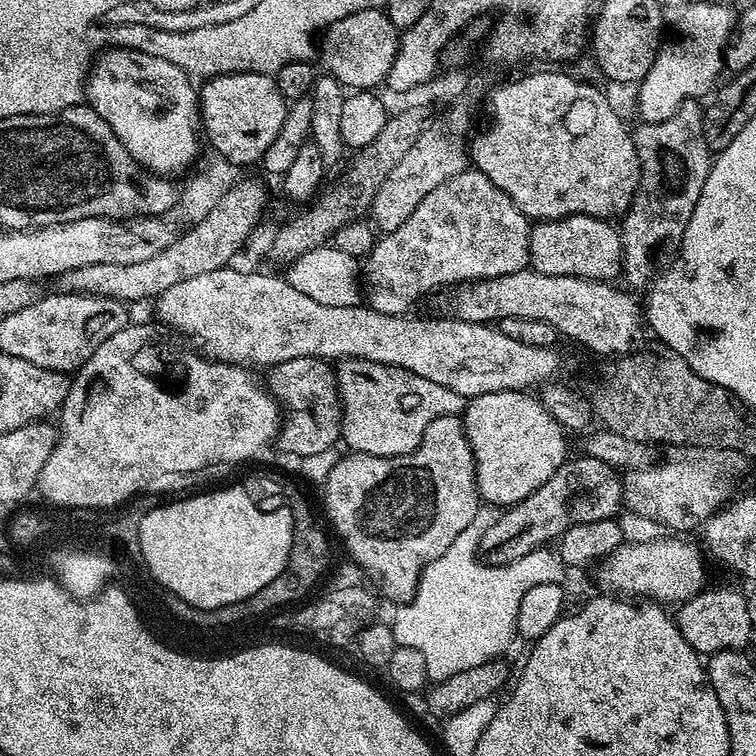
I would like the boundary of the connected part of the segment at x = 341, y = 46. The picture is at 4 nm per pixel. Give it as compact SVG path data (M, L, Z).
M371 8L370 10L358 10L358 14L346 14L338 22L328 25L323 29L324 41L318 44L318 60L324 63L323 71L334 77L336 81L344 85L348 90L376 90L383 85L390 74L390 66L394 66L394 58L398 54L400 36L394 24L384 10Z

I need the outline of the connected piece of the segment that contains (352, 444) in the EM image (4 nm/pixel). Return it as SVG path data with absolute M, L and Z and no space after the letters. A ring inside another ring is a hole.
M341 360L335 365L335 370L336 385L340 391L340 435L343 443L348 443L347 447L354 452L370 454L371 456L405 456L410 454L414 450L418 450L418 446L422 442L422 434L429 432L434 418L460 416L466 403L466 397L462 394L454 394L454 390L448 389L447 386L438 386L438 382L430 382L426 378L418 378L418 374L410 374L410 370L402 370L398 366L386 366L369 360Z

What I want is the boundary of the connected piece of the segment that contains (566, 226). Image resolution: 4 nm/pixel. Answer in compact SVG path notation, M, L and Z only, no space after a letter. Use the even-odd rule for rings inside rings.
M593 216L542 220L533 223L528 234L527 259L530 261L532 271L542 274L612 282L617 279L615 276L620 272L623 254L624 245L617 225Z

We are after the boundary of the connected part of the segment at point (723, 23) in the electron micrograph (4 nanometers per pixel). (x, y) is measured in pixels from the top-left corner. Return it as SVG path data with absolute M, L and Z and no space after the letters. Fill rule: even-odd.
M689 4L680 12L685 11L681 14L672 37L670 32L661 43L660 53L654 58L654 66L650 66L650 70L635 89L636 108L640 111L639 119L643 123L662 122L670 118L670 114L678 111L686 101L696 100L704 95L707 97L717 87L716 79L725 67L725 49L737 27L737 13L732 13L724 4L688 6Z

